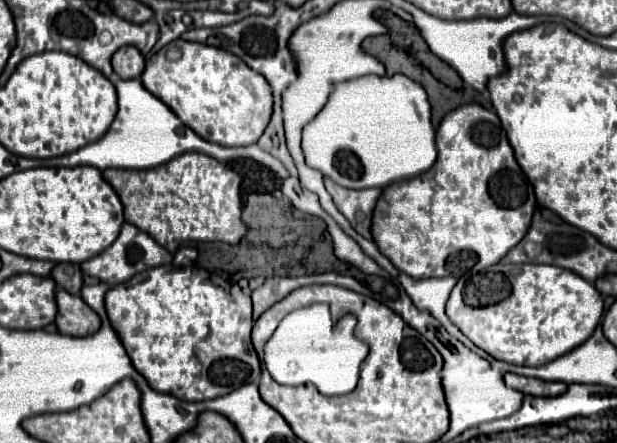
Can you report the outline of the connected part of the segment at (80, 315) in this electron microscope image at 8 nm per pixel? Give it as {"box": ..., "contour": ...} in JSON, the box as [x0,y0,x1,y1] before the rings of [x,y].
{"box":[56,288,100,336],"contour":[[[60,288],[56,292],[56,302],[58,302],[56,326],[60,334],[90,336],[98,332],[100,318],[80,296],[74,296]]]}

